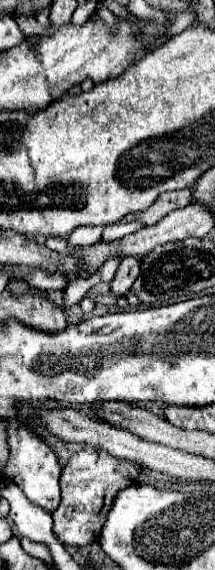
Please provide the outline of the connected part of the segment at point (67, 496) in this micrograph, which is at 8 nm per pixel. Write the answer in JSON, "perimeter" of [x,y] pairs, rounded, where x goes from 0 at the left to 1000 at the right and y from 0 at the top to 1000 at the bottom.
{"perimeter":[[[386,786],[349,793],[284,832],[284,884],[237,902],[247,933],[293,954],[395,958],[433,954],[460,944],[460,933],[488,919],[488,905],[553,860],[619,849],[647,835],[647,814],[553,807],[479,789]]]}

